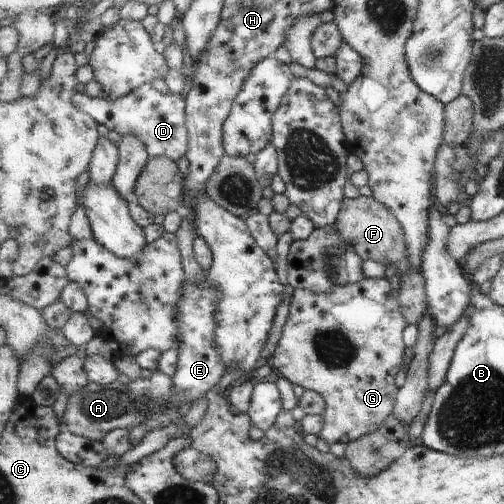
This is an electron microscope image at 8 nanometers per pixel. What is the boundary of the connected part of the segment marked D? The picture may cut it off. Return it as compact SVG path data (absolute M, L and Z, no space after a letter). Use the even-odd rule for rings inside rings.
M144 85L139 91L129 94L123 99L110 100L102 97L92 98L85 92L79 94L76 92L72 104L79 111L90 115L99 125L104 125L109 131L115 131L122 138L134 137L138 139L146 149L149 157L167 156L170 160L178 162L186 156L188 152L188 131L186 126L186 100L178 95L169 92L167 95L157 92L151 85Z

